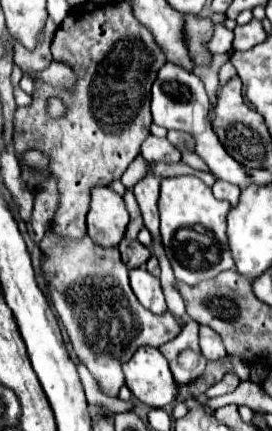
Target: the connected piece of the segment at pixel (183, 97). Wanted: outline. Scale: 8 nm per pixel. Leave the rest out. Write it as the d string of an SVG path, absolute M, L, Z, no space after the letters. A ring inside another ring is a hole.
M166 63L158 71L158 77L156 77L154 87L152 87L152 117L154 117L154 123L160 125L160 127L166 127L167 130L175 129L190 133L194 137L194 143L196 143L196 155L200 155L204 159L204 163L210 167L210 171L218 179L230 181L238 187L246 187L246 185L254 183L252 177L248 175L248 171L238 161L234 161L226 153L222 143L218 141L216 133L212 131L212 127L208 123L208 111L210 111L210 101L208 101L206 89L194 73L178 67L178 65L172 65L172 63Z

